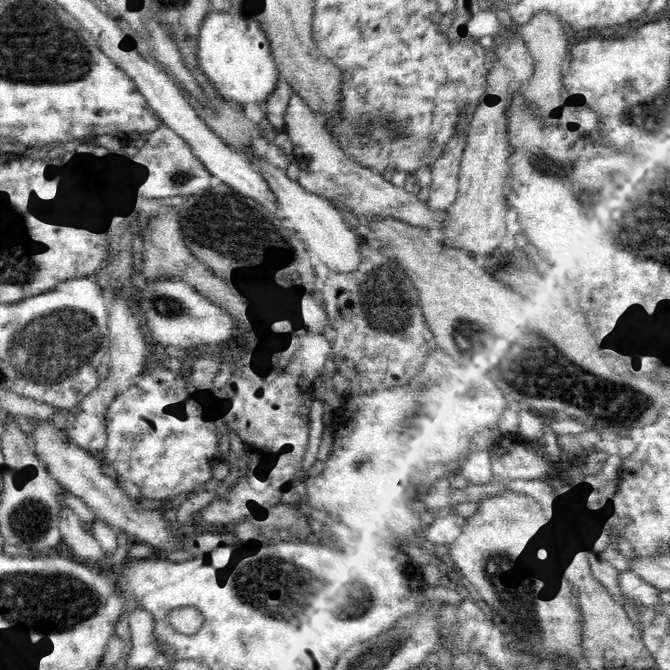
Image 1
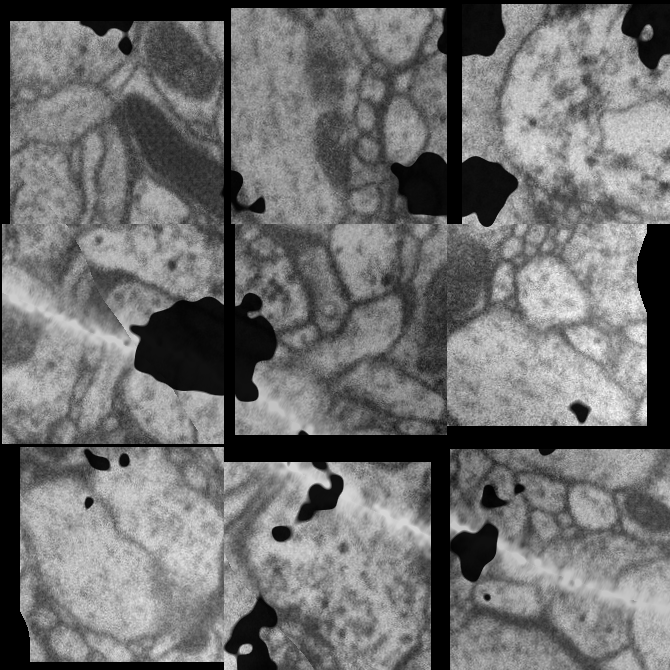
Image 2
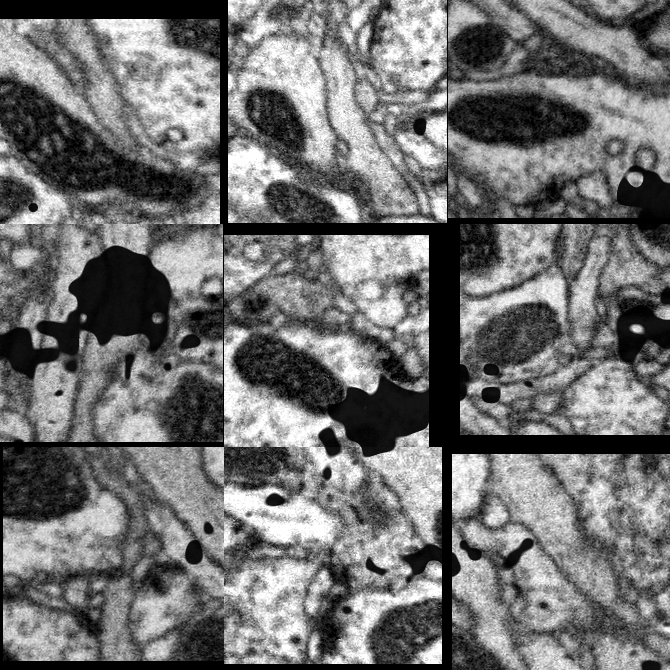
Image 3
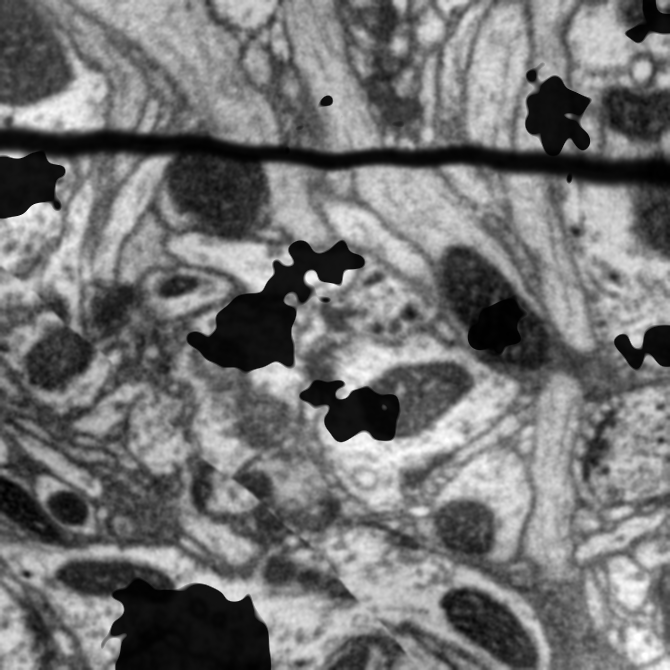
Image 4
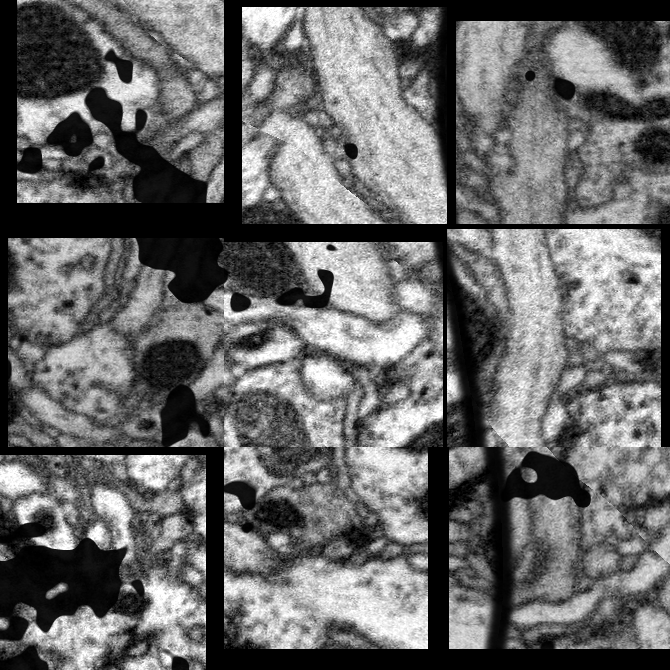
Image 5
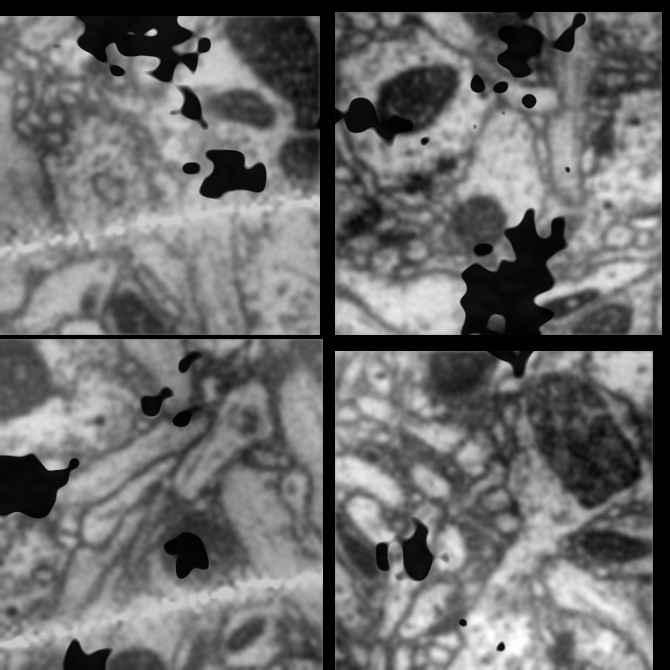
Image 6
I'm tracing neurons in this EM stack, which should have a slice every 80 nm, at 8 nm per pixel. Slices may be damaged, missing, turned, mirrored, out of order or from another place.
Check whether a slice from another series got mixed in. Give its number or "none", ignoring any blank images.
2

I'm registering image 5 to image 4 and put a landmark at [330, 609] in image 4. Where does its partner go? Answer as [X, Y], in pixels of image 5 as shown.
[320, 606]

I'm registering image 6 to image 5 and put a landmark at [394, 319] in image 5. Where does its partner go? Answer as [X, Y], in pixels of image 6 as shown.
[17, 302]

